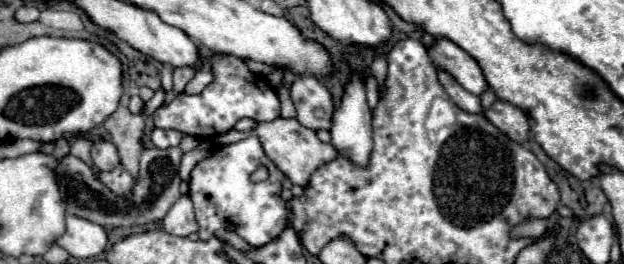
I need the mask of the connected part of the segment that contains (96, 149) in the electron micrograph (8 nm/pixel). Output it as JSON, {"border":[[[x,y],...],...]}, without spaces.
{"border":[[[94,142],[92,146],[92,160],[98,166],[98,170],[108,172],[120,164],[120,156],[116,152],[116,146],[112,142]]]}

